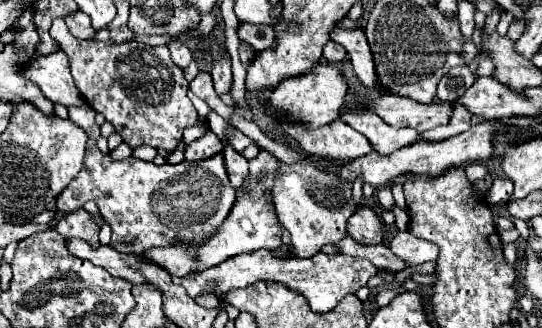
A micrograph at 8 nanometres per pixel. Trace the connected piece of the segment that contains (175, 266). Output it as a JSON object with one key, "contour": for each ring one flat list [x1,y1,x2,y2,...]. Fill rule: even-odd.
{"contour":[[261,149,259,155,249,161,249,175,247,175,243,187,237,189,237,199,235,199,225,223,221,223,221,227,203,245,191,247,191,245,175,243,169,247,153,247,153,249,147,249,145,253,141,253,141,261,159,265,171,277,185,277,193,271,205,271,209,267,215,267,217,263,221,263,229,257,241,255,241,253,253,253,259,249,281,247,283,227,277,219,275,207,265,197,265,191,271,193,271,189,273,189,273,177,277,171,279,171,279,161,267,149]]}

